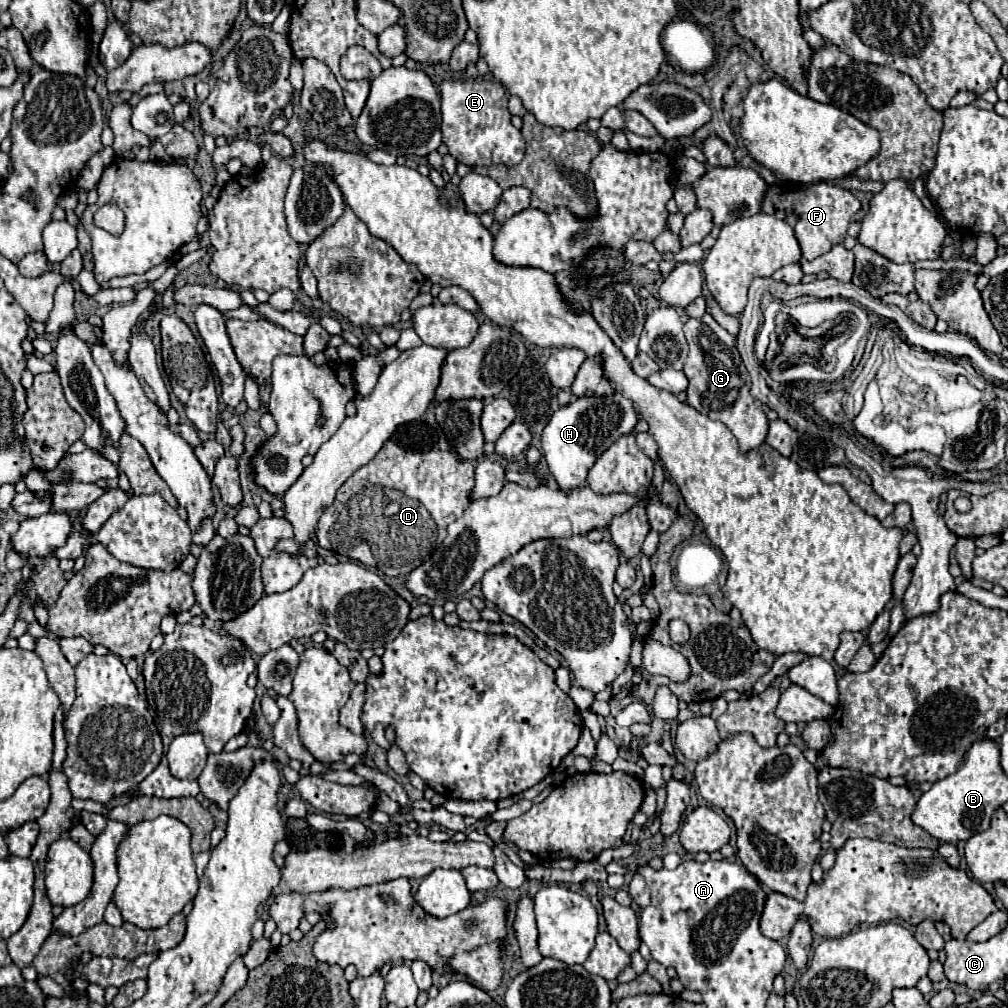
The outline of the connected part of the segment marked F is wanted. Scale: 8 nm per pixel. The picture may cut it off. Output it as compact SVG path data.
M795 182L773 184L769 186L763 202L763 212L785 220L795 230L805 260L815 260L817 256L829 252L835 244L841 244L847 236L851 216L855 216L859 208L861 202L849 190L831 186L827 182L809 184L809 186L795 184Z

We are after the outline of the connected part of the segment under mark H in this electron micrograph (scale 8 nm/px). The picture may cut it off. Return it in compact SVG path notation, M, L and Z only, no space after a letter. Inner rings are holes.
M619 392L611 394L611 396L603 396L603 398L573 398L575 402L559 408L553 418L549 420L549 424L545 426L543 430L543 436L541 436L541 448L543 448L543 456L547 460L547 466L549 466L549 472L553 474L553 478L557 480L559 484L559 490L563 492L571 492L571 488L581 488L585 486L585 478L587 478L587 472L589 468L595 464L595 460L623 434L633 434L633 426L637 424L637 414L633 410L633 404L623 398Z

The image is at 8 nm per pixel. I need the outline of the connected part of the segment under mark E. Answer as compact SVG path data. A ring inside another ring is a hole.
M443 80L441 84L441 112L443 112L443 142L449 146L449 154L467 166L493 166L505 164L515 166L523 160L525 154L525 140L521 132L511 124L511 114L507 110L507 92L495 80Z

